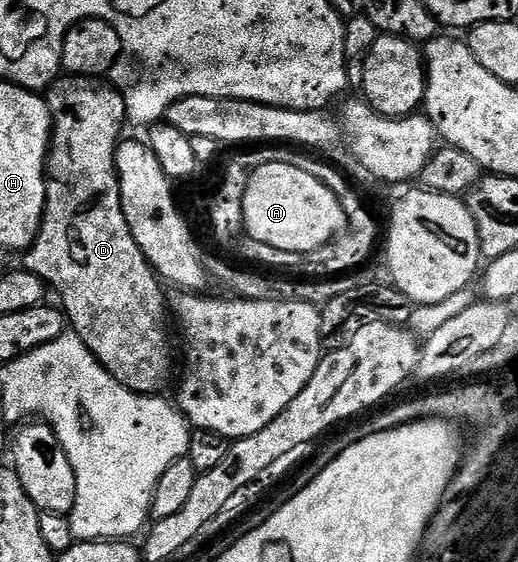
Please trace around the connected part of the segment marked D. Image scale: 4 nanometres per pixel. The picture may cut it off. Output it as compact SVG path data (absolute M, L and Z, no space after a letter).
M71 75L61 76L52 82L46 90L46 100L48 110L52 116L52 140L48 147L48 160L46 162L46 199L44 200L44 218L40 224L40 230L36 236L36 241L31 249L27 250L22 257L23 268L28 269L34 275L38 275L44 280L45 286L52 289L60 296L59 304L62 312L70 326L71 332L77 333L86 343L86 347L95 355L100 366L107 371L111 377L116 379L122 387L126 387L135 393L145 395L156 395L161 392L164 380L168 377L168 372L172 369L172 353L168 350L168 321L170 325L170 309L166 304L166 293L160 290L162 286L161 278L158 276L152 264L145 259L134 235L130 235L130 227L126 223L126 215L122 215L122 203L120 202L120 184L116 178L116 147L122 140L124 125L128 121L126 115L126 103L124 96L116 90L115 85L104 79L95 77L74 77Z

